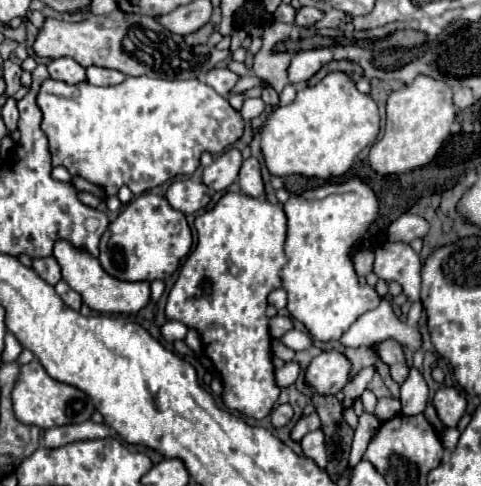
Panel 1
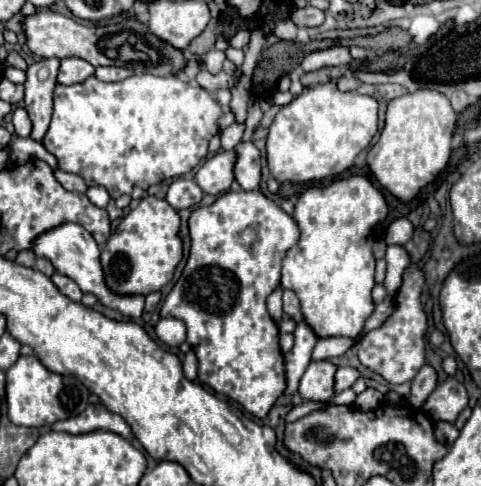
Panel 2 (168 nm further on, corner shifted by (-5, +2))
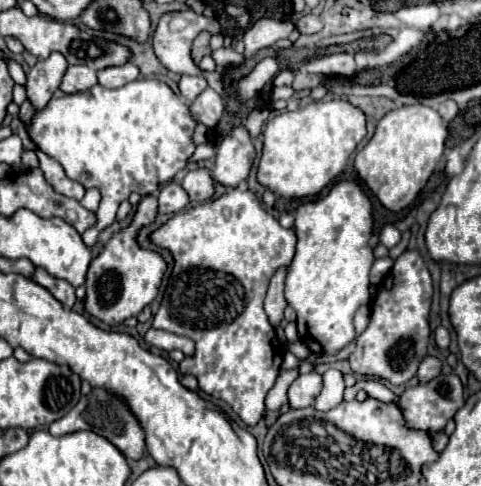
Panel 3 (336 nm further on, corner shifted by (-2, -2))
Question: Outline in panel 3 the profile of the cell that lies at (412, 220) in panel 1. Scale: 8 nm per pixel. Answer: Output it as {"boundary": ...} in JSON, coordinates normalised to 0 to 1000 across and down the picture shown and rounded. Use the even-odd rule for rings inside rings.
{"boundary":[[[805,461],[805,465],[792,473],[788,494],[792,494],[792,502],[796,502],[796,506],[817,510],[817,506],[825,506],[825,502],[834,498],[834,477],[830,477],[817,461]]]}

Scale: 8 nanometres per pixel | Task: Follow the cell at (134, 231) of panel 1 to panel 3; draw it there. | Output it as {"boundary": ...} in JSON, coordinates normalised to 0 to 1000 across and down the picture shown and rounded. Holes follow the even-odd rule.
{"boundary":[[[301,403],[285,436],[272,444],[272,457],[264,469],[239,477],[231,494],[214,506],[210,523],[189,539],[181,560],[181,613],[177,613],[177,638],[206,654],[218,667],[247,667],[260,654],[285,650],[306,626],[314,626],[331,601],[339,564],[347,556],[347,539],[335,523],[318,514],[301,514],[285,498],[285,481],[297,465],[322,461],[326,453],[326,407]]]}

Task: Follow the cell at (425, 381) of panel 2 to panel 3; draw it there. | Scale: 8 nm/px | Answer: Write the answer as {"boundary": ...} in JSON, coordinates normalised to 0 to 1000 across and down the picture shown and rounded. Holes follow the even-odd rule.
{"boundary":[[[888,733],[888,737],[875,745],[875,753],[871,753],[871,765],[867,765],[871,790],[888,790],[892,782],[909,778],[909,774],[913,774],[913,765],[917,765],[917,741]]]}

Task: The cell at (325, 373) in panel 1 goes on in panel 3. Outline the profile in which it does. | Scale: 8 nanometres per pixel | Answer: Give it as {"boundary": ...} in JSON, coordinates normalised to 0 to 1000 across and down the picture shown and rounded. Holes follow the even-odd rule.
{"boundary":[[[659,765],[626,770],[601,798],[601,835],[605,840],[638,840],[651,835],[655,819],[672,798],[672,778]]]}

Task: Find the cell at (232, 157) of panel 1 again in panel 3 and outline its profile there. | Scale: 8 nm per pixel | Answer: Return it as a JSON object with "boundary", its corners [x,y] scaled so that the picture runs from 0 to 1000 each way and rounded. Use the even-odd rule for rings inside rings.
{"boundary":[[[410,346],[401,354],[389,354],[376,383],[393,399],[397,416],[426,416],[447,399],[447,370],[435,346]]]}

